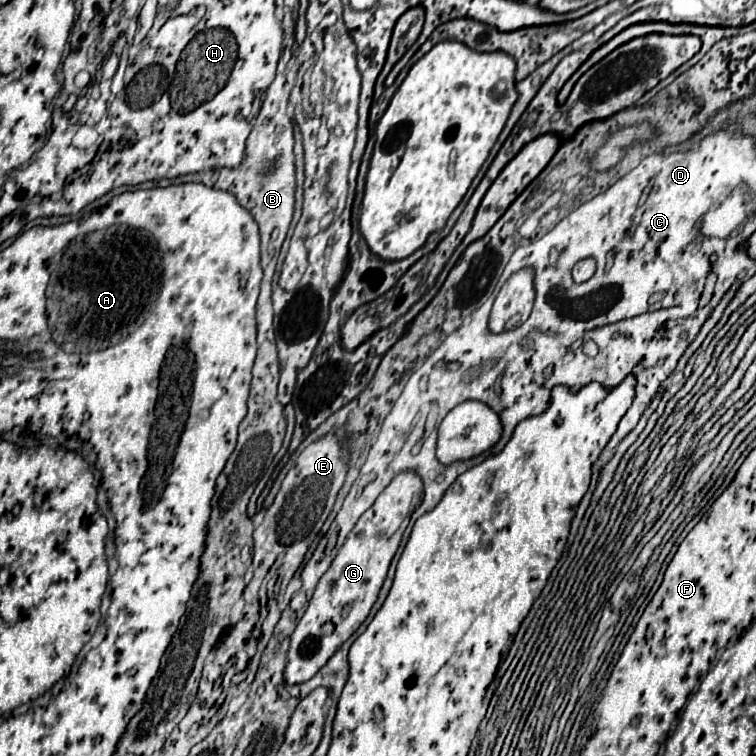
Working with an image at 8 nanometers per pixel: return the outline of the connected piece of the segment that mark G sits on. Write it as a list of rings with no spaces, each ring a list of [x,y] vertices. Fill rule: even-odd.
[[[402,472],[388,484],[388,488],[378,496],[372,508],[366,510],[356,522],[354,530],[348,534],[346,542],[338,550],[332,566],[320,578],[306,614],[302,616],[292,634],[288,664],[284,670],[284,682],[288,686],[310,680],[366,620],[372,604],[378,598],[390,560],[398,550],[402,532],[406,530],[416,506],[420,506],[420,498],[420,478],[416,478],[416,474],[412,472]],[[348,604],[352,604],[352,608],[346,612]]]

